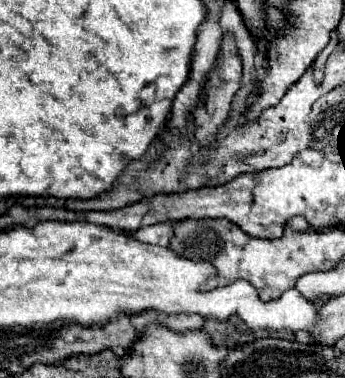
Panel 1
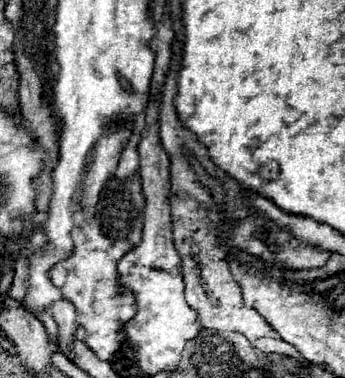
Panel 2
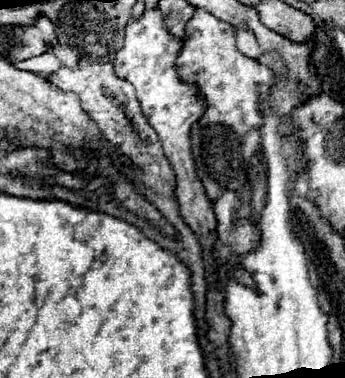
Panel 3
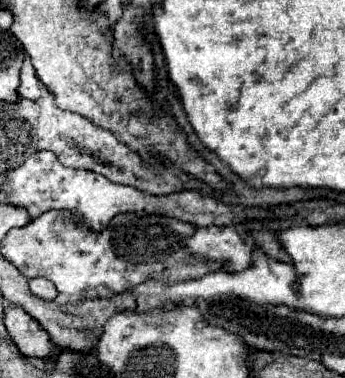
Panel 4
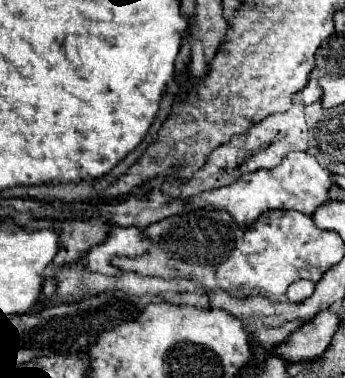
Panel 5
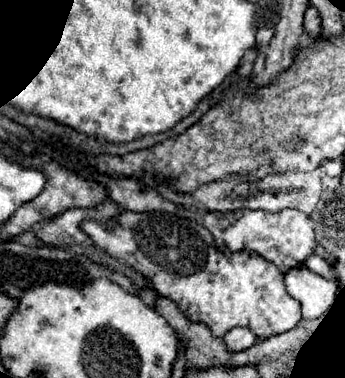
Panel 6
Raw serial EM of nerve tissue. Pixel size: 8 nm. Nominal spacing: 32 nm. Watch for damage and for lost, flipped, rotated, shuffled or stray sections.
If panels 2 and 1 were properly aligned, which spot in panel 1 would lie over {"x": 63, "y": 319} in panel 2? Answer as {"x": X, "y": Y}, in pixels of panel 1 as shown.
{"x": 312, "y": 286}

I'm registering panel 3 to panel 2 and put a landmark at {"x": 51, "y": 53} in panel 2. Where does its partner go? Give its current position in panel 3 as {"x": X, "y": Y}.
{"x": 324, "y": 290}

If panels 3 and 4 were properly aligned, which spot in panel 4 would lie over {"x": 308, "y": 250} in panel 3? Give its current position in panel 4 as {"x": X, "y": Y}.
{"x": 253, "y": 313}

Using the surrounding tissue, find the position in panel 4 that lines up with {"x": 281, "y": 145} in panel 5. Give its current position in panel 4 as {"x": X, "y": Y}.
{"x": 63, "y": 145}

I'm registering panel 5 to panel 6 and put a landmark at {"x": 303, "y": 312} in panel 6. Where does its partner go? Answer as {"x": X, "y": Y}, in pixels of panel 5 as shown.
{"x": 344, "y": 242}

